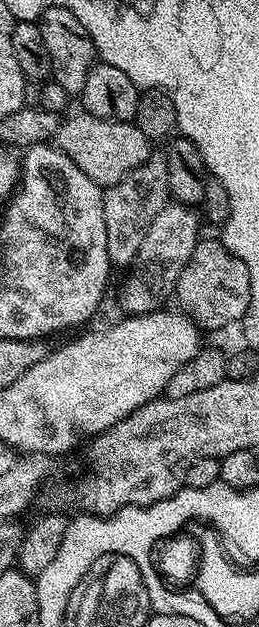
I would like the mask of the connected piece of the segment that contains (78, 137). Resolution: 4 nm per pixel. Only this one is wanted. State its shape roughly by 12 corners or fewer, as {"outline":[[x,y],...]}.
{"outline":[[86,112],[53,145],[100,188],[153,153],[134,122]]}

